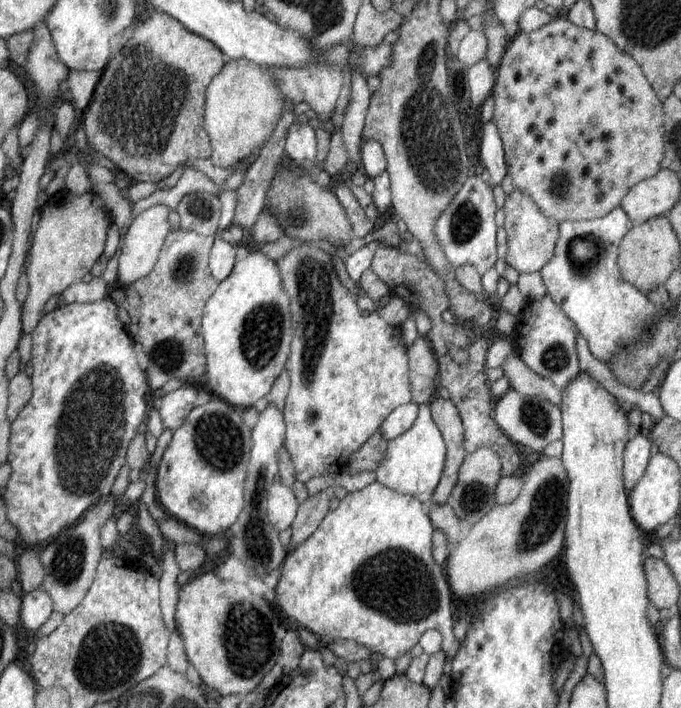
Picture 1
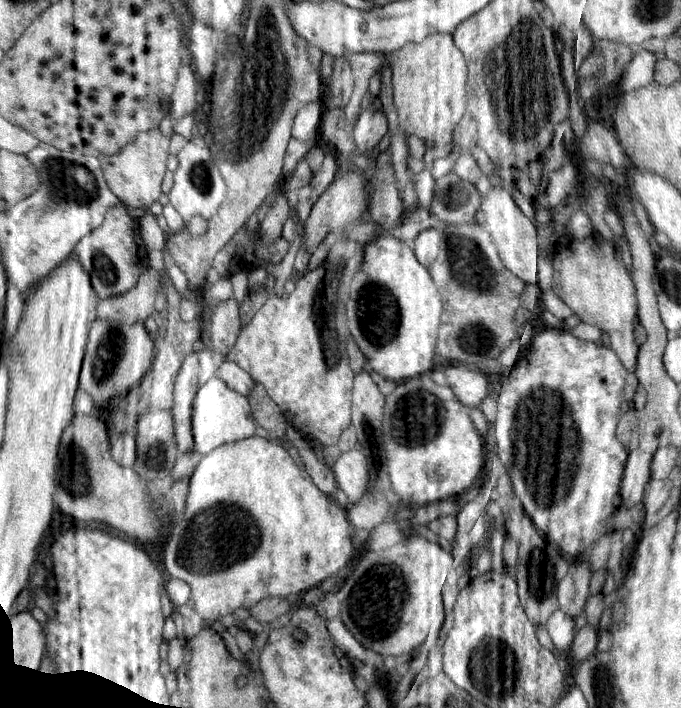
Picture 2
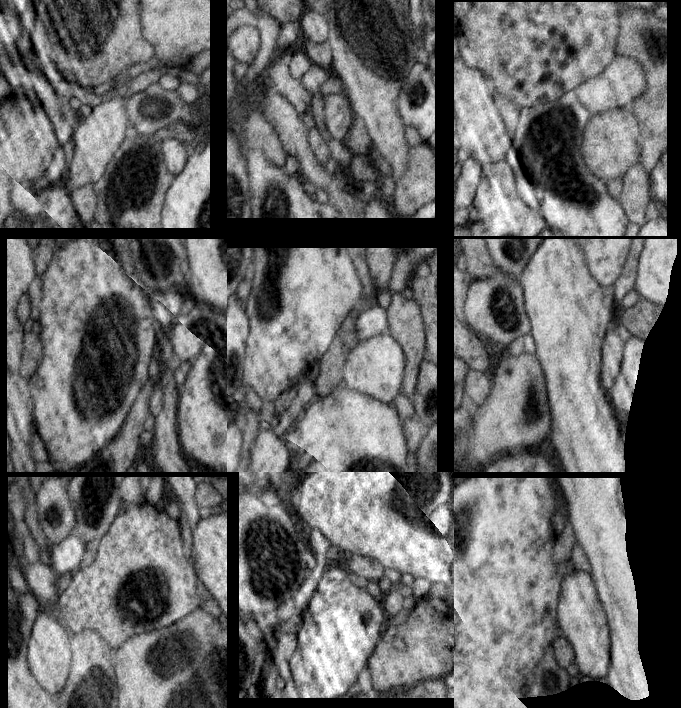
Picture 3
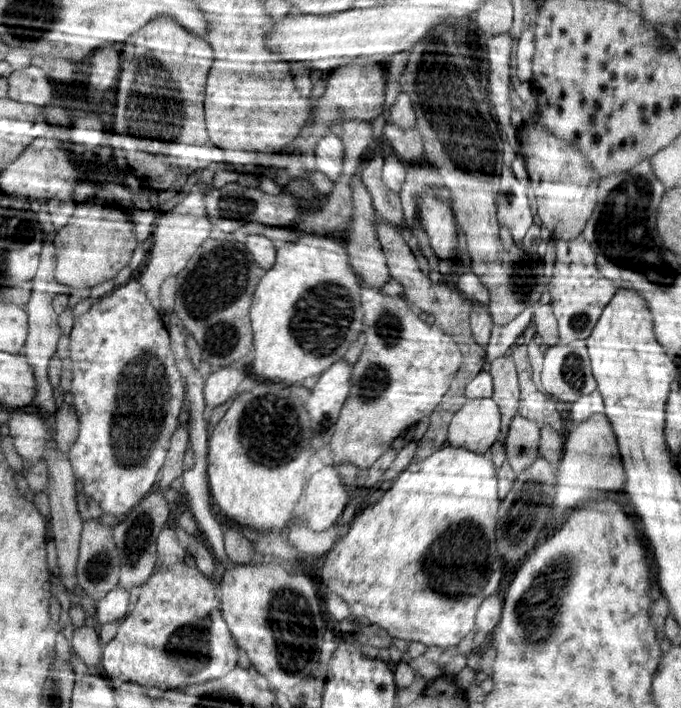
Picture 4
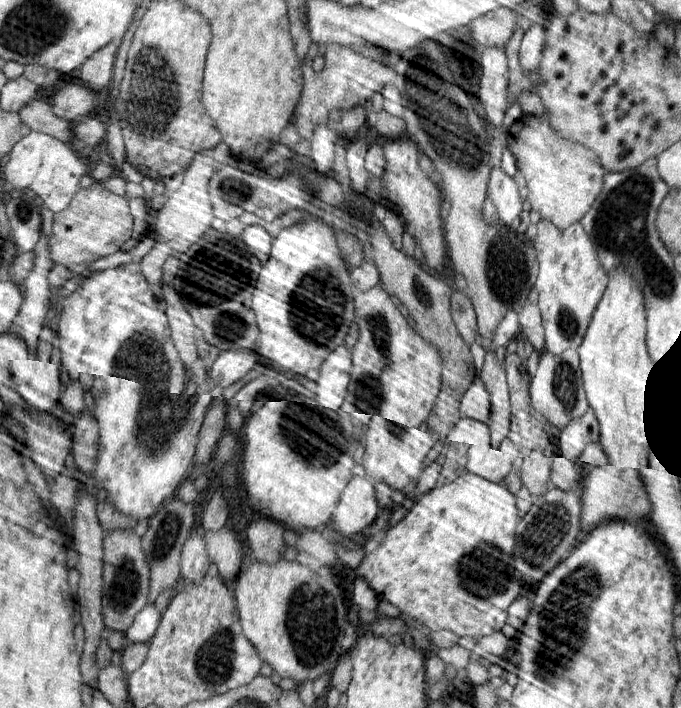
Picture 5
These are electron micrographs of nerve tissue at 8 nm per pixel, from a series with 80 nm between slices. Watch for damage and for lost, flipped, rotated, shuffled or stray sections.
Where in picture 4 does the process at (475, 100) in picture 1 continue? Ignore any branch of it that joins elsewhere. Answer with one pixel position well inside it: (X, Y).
(499, 46)

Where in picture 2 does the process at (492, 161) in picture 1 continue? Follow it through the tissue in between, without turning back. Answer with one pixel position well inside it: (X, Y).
(183, 105)

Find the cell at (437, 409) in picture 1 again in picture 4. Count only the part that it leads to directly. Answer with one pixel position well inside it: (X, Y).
(506, 392)

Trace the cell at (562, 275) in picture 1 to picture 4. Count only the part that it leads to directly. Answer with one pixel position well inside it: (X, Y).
(621, 231)

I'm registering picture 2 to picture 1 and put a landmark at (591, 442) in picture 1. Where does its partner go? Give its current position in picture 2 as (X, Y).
(49, 379)

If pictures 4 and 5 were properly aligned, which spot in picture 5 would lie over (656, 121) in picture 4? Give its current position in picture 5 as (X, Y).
(658, 126)

